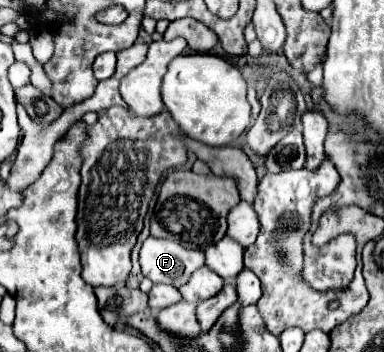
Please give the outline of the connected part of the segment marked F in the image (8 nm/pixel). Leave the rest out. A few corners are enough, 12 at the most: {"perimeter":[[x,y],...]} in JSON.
{"perimeter":[[148,237],[142,275],[182,287],[204,265],[202,251]]}

